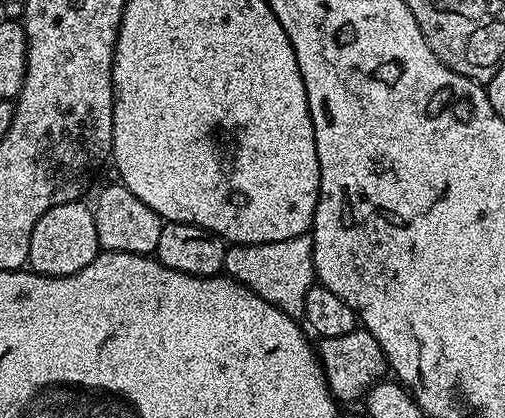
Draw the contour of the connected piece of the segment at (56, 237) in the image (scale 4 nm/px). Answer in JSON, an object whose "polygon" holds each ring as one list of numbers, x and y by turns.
{"polygon":[[71,200,68,204,53,206,37,218,37,226,33,226,33,234,29,238,27,264,30,271,43,276,68,276,77,274,77,270,85,270,100,251,94,211,79,200]]}

